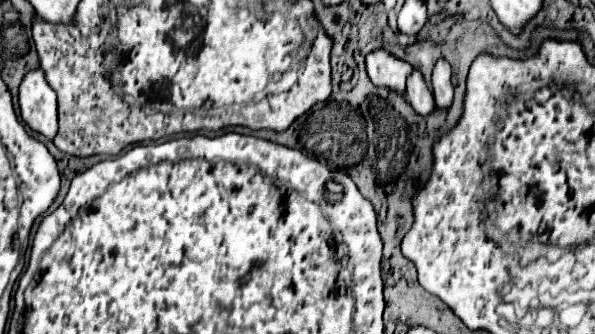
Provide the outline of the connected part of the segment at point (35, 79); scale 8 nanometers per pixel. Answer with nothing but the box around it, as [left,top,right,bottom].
[20,70,58,140]

